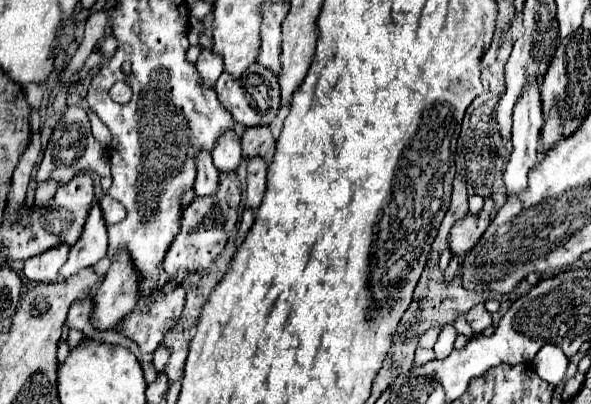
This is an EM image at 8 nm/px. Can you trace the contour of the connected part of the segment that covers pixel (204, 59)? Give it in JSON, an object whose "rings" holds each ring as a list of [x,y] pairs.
{"rings":[[[201,46],[201,54],[199,54],[197,62],[195,62],[195,68],[197,68],[203,84],[207,88],[213,88],[215,82],[217,82],[217,78],[223,72],[223,62],[221,62],[221,56],[215,56],[209,48]]]}

